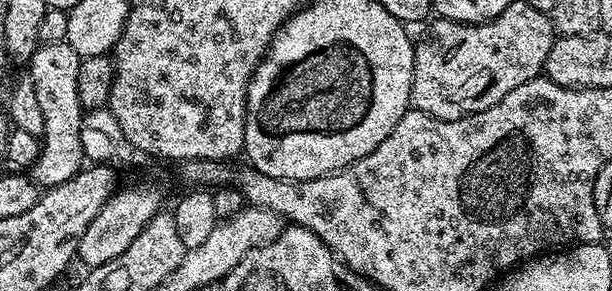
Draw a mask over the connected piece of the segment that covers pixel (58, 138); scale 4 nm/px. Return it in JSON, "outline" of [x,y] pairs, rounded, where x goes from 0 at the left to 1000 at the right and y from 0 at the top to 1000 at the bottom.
{"outline":[[[108,144],[100,151],[65,151],[51,189],[47,258],[54,313],[74,392],[74,447],[64,512],[64,553],[47,581],[47,601],[65,649],[75,653],[100,625],[113,625],[137,574],[139,540],[132,515],[132,405],[139,375],[126,337],[126,241],[131,192]]]}

